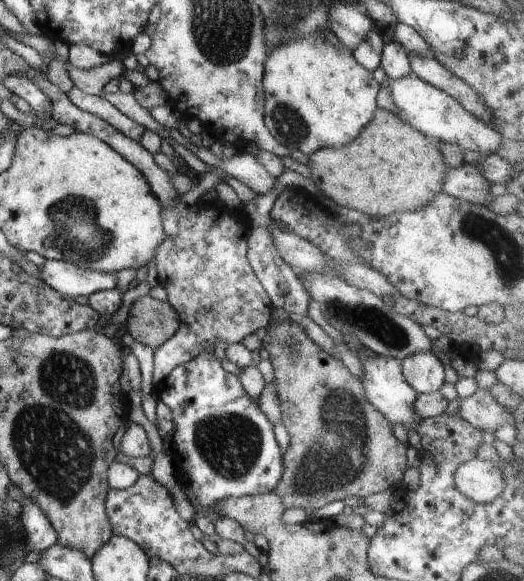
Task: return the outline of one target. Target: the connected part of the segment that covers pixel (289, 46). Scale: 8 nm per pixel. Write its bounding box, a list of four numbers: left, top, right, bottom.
[262,37,380,156]

